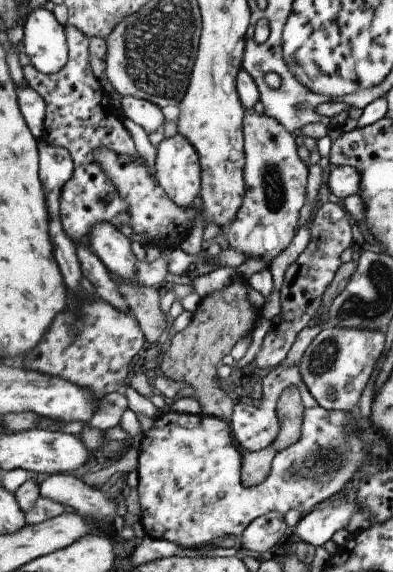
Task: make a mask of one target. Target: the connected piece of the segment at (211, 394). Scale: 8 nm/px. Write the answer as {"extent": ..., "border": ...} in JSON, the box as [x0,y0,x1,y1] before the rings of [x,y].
{"extent":[159,274,262,420],"border":[[[237,274],[224,288],[212,288],[210,295],[199,302],[191,323],[174,335],[169,349],[159,360],[159,367],[165,376],[193,387],[203,414],[217,416],[222,420],[231,419],[234,402],[233,396],[223,392],[217,383],[217,366],[230,358],[235,343],[252,333],[262,317],[260,309],[249,302],[247,289],[247,282]]]}

